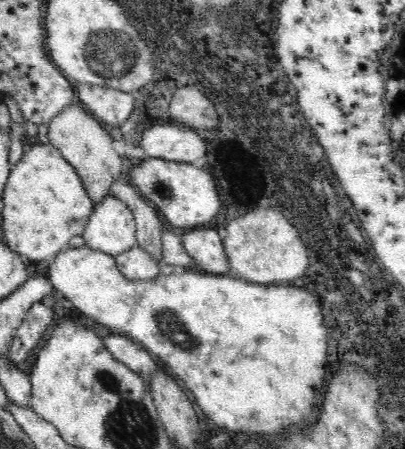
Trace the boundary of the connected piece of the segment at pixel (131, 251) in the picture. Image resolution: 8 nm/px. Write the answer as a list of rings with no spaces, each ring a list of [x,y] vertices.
[[[138,241],[115,256],[118,267],[128,278],[150,278],[160,272],[158,257]]]

